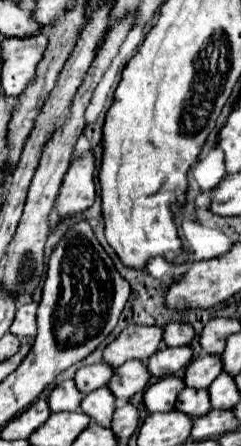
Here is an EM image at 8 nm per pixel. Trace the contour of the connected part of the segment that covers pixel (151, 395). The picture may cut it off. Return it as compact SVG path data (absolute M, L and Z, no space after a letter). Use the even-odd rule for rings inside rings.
M166 376L144 392L144 404L150 412L170 412L184 388L186 384L182 384L182 376Z

